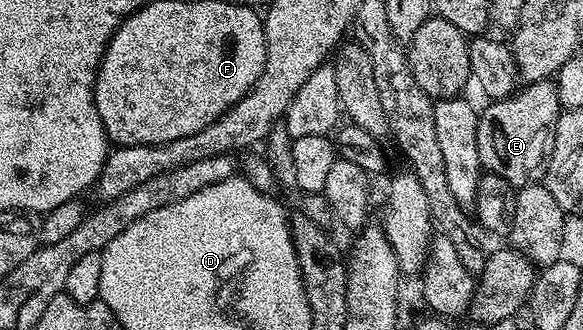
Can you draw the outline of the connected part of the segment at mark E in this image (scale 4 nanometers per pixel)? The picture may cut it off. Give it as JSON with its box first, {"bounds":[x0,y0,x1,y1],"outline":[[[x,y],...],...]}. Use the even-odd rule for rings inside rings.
{"bounds":[478,81,563,188],"outline":[[[553,81],[532,82],[523,87],[509,98],[491,101],[490,107],[478,115],[478,151],[483,167],[492,168],[512,188],[538,184],[545,179],[558,116],[563,111]]]}

